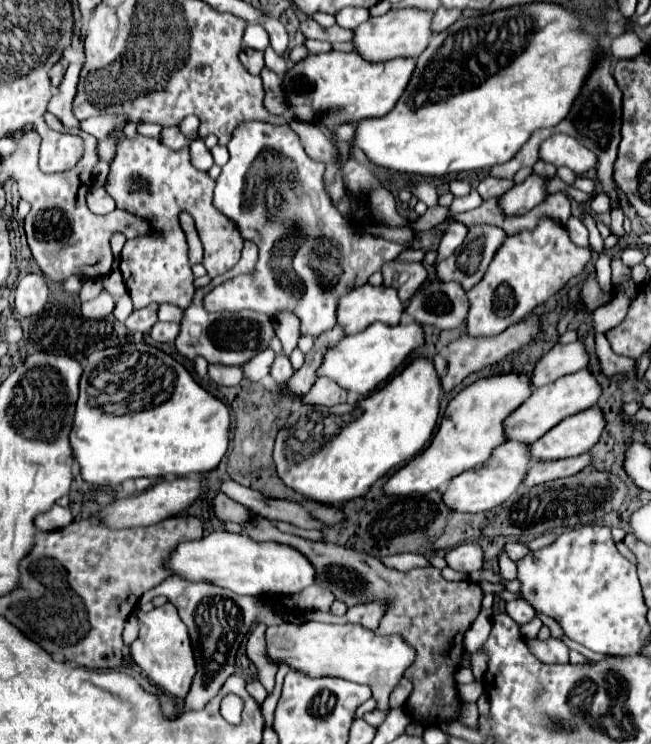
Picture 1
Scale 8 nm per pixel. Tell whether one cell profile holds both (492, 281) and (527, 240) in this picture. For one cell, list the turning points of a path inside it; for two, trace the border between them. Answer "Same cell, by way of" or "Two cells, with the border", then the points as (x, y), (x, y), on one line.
Same cell, by way of (517, 270)

